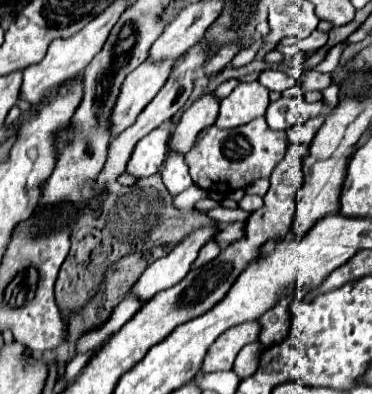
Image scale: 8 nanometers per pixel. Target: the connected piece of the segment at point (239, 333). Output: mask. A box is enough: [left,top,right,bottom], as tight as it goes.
[200,320,262,372]

